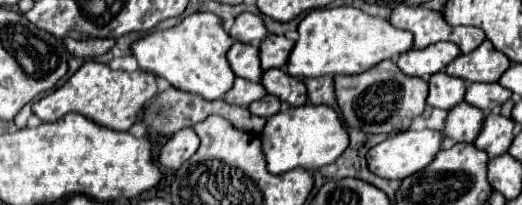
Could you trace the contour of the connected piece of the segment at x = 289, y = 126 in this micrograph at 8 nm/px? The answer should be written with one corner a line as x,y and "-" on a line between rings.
305,104
299,108
287,108
271,116
261,132
261,142
267,170
271,174
283,174
299,166
307,170
319,170
321,166
335,162
349,146
349,134
333,108

